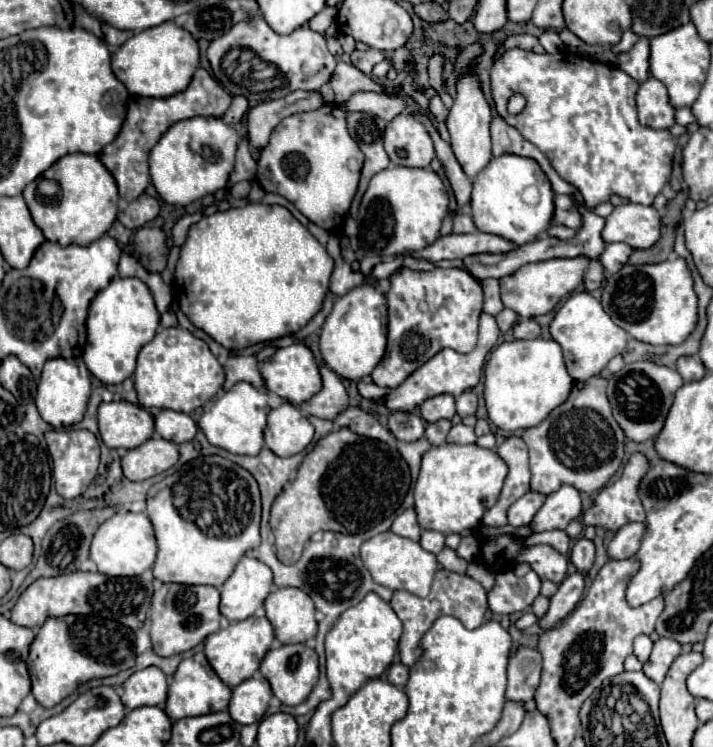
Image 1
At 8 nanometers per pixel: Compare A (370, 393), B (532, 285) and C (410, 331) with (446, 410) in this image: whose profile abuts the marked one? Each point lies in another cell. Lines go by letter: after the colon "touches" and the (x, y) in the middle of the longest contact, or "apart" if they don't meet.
A: apart
B: apart
C: apart

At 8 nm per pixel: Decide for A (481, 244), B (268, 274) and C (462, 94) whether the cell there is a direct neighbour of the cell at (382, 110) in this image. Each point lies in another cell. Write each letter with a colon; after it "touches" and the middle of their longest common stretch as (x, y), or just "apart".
A: apart
B: apart
C: apart

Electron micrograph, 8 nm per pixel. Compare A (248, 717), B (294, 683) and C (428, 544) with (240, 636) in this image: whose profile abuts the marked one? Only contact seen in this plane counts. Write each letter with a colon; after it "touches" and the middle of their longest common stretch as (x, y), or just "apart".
A: touches (245, 679)
B: touches (262, 659)
C: apart

